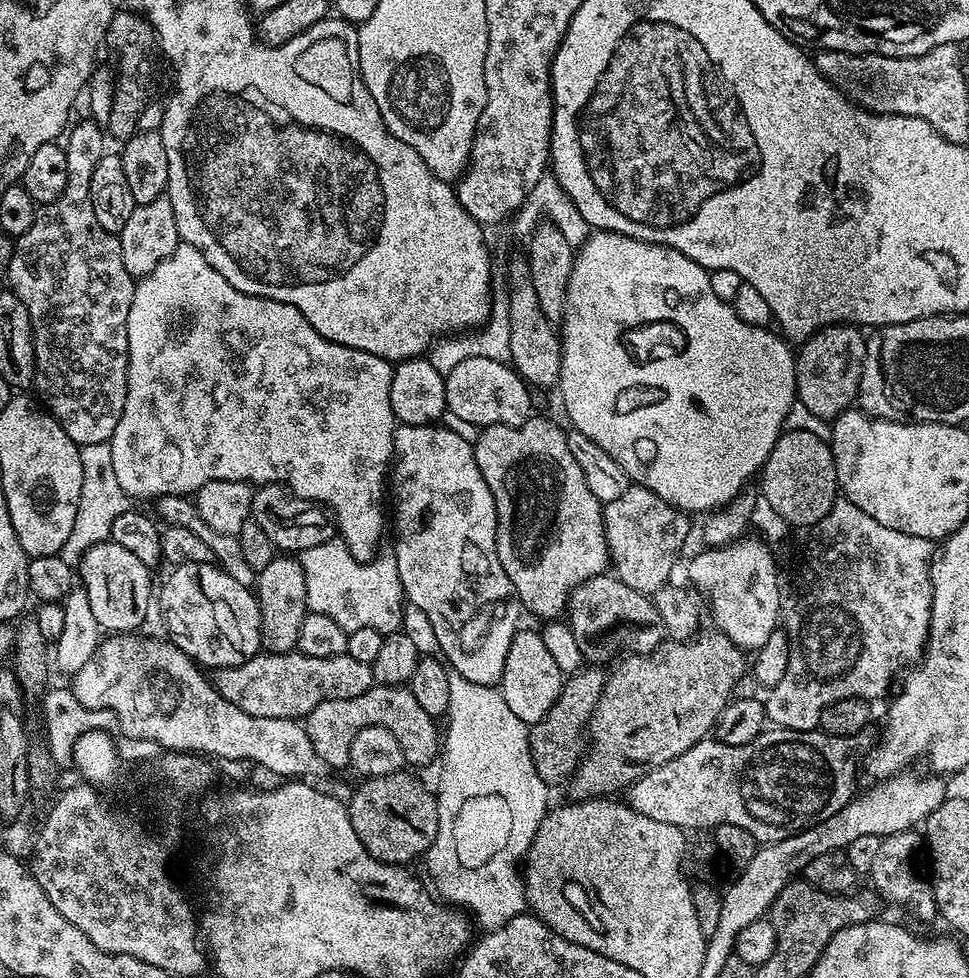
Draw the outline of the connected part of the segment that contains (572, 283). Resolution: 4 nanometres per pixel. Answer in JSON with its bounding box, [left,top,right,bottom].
[558,231,797,513]

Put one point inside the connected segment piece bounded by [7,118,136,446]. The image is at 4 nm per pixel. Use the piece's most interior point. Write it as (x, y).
(69, 272)

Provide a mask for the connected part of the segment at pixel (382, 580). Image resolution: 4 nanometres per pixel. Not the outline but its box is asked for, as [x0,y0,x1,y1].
[298,538,406,633]

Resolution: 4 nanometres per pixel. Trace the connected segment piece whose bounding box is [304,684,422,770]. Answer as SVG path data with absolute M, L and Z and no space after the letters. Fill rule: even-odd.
M374 684L366 693L355 698L327 699L326 702L319 703L305 717L304 725L315 753L331 769L346 768L349 765L349 744L354 740L354 734L366 726L382 726L386 729L388 724L384 724L384 720L376 720L376 716L380 716L380 712L384 712L384 716L400 716L400 708L408 708L408 704L412 704L412 708L422 708L406 686Z

